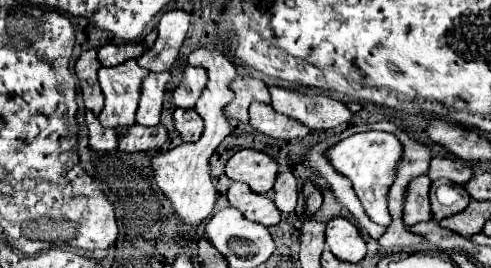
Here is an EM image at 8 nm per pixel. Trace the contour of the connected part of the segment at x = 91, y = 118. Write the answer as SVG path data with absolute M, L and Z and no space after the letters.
M88 110L86 112L86 126L88 126L88 138L90 138L90 146L98 152L112 152L116 150L116 130L114 128L104 128L98 118Z

